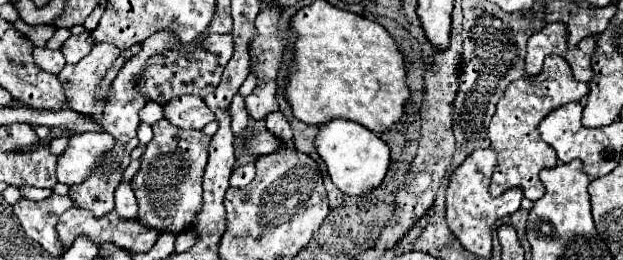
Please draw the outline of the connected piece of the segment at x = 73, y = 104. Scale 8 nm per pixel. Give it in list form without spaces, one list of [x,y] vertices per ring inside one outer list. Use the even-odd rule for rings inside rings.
[[[97,43],[75,65],[65,65],[57,75],[67,97],[69,109],[81,115],[101,115],[105,103],[93,103],[93,87],[101,81],[101,75],[111,67],[111,63],[119,57],[121,51],[111,43]]]

